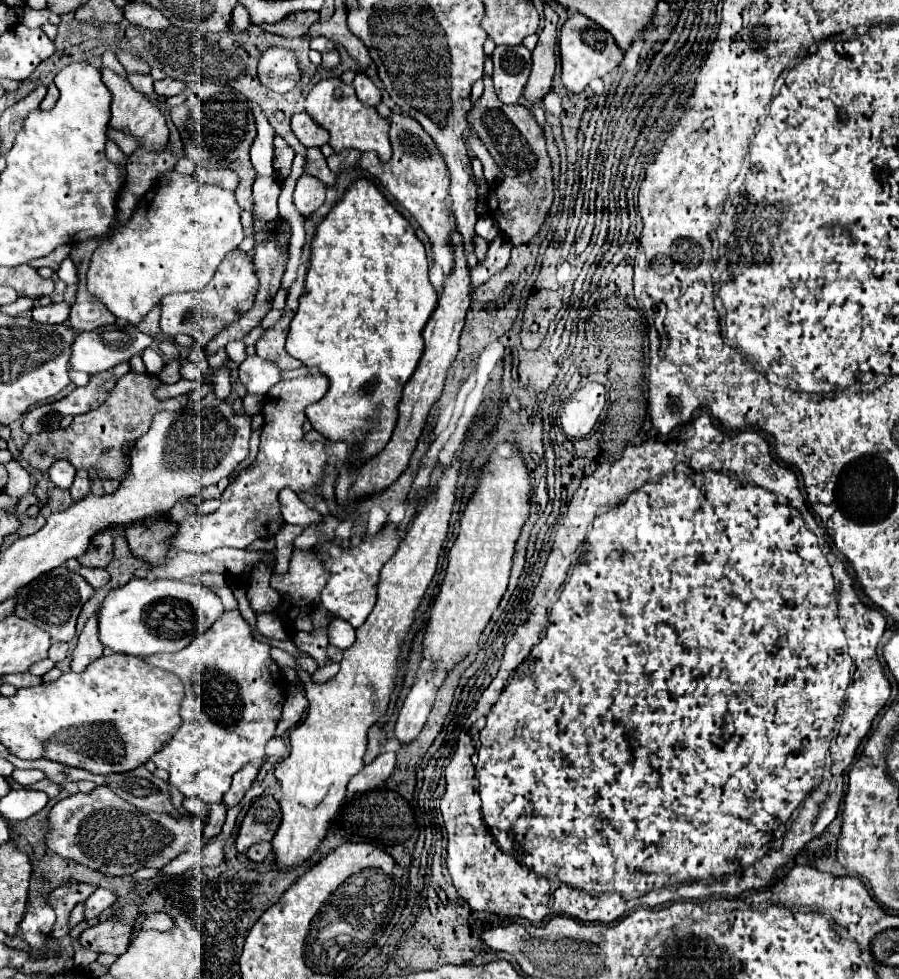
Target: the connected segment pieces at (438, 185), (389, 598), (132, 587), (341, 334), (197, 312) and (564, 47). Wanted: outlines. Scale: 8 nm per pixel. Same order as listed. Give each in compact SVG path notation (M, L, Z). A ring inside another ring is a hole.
M393 114L391 116L391 148L393 156L389 162L381 162L375 152L365 152L361 156L361 168L375 174L389 194L411 212L411 216L419 222L419 226L427 232L431 240L433 262L443 268L443 274L449 276L453 272L455 252L453 252L453 214L447 204L449 196L449 170L447 164L437 150L433 138L425 130L421 130L419 122L409 118L409 114Z
M453 460L429 496L427 506L409 526L401 548L397 548L393 558L383 566L377 586L377 604L365 624L357 628L355 644L343 650L341 668L331 680L325 684L313 683L293 656L279 648L271 648L271 657L280 668L297 670L309 700L307 718L289 734L291 754L275 768L275 776L281 780L283 788L283 820L271 844L277 868L283 874L303 866L309 856L317 852L319 844L333 830L333 824L339 818L349 780L365 766L363 756L367 748L367 730L385 714L389 706L399 672L397 662L401 656L401 646L411 630L423 594L437 570L439 552L449 530L457 472L459 462Z
M139 580L109 592L99 608L99 638L103 646L119 654L151 656L159 652L177 652L193 638L203 634L223 616L221 598L201 586L181 580Z
M359 178L355 182L351 182L351 186L345 190L343 198L329 210L329 214L323 218L323 222L317 226L317 232L315 232L315 238L311 242L311 260L309 260L309 270L307 270L307 278L305 278L305 290L299 298L299 310L291 322L291 328L289 328L289 336L287 336L287 344L285 344L285 350L301 360L305 366L309 368L317 368L319 372L323 372L331 384L329 384L329 392L325 394L325 398L321 398L317 404L311 404L307 406L307 418L311 420L313 428L319 430L321 434L325 434L327 438L331 440L343 440L343 442L349 442L349 444L359 444L363 442L363 456L361 458L369 458L369 454L377 454L377 450L381 450L381 446L385 446L385 442L389 440L389 434L395 426L395 410L397 410L397 402L401 398L401 390L405 386L405 382L409 380L409 376L413 374L419 358L421 358L421 352L423 352L423 336L421 336L421 330L423 326L427 324L429 316L433 314L437 306L437 292L435 288L431 286L429 278L427 278L427 258L425 258L425 246L421 244L421 240L415 236L415 230L411 228L409 220L405 220L387 200L385 196L377 190L377 186L373 182L369 182L367 178ZM369 382L375 382L373 390L369 390L369 394L361 394L361 390L365 390L365 386Z
M235 248L223 258L221 266L217 268L215 276L205 288L175 292L161 300L159 326L167 336L189 334L201 348L205 348L207 342L215 338L225 326L237 322L247 310L251 310L257 288L259 288L259 278L255 274L253 258L247 252L241 252L239 248Z
M575 14L563 24L559 36L559 48L561 48L561 70L563 70L561 80L563 86L573 94L583 92L591 80L603 78L623 60L623 52L617 48L615 38L605 28L597 26L583 14Z

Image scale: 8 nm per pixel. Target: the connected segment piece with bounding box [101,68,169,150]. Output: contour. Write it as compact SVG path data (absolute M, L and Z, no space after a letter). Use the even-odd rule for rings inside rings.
M101 68L101 74L103 74L105 86L113 94L109 126L117 128L117 130L129 130L129 134L137 134L137 138L141 138L141 146L149 146L149 150L159 150L161 146L165 146L169 132L167 132L163 112L153 102L149 102L149 98L145 94L135 90L125 76L119 76L117 72L113 72L109 68Z

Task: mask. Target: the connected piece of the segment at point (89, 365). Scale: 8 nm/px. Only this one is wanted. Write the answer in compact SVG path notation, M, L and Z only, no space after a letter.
M101 326L97 330L91 332L81 332L77 334L75 342L73 342L73 358L71 358L71 368L73 370L81 370L87 374L99 374L105 370L115 368L121 362L131 360L135 354L141 354L149 344L153 342L153 338L149 338L147 334L139 332L135 326L125 326L125 328L109 328L109 326Z

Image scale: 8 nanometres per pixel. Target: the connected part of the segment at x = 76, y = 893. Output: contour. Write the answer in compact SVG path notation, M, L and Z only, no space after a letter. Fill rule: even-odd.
M69 882L51 892L53 910L57 914L57 922L53 928L53 936L67 936L69 934L69 914L77 902L85 902L95 892L93 884L85 882Z

